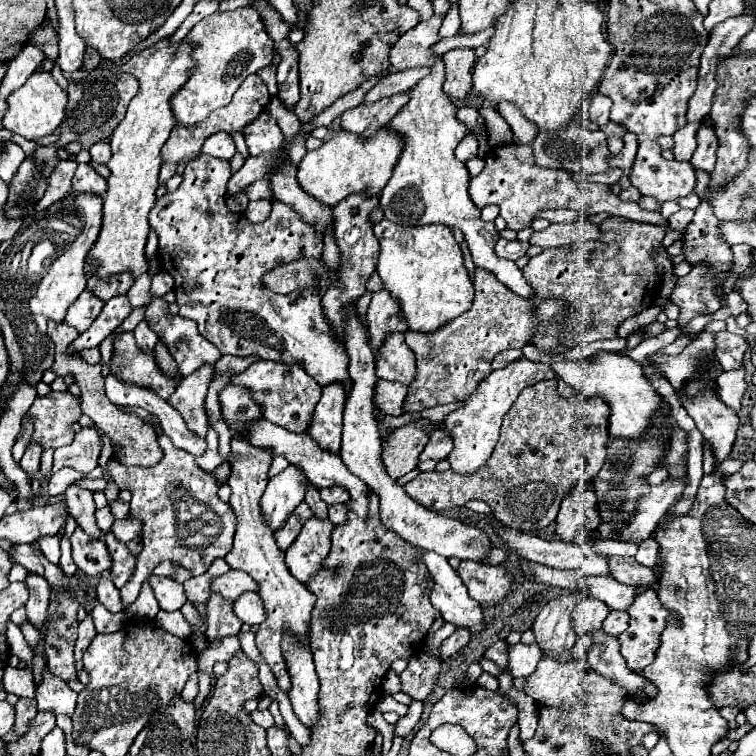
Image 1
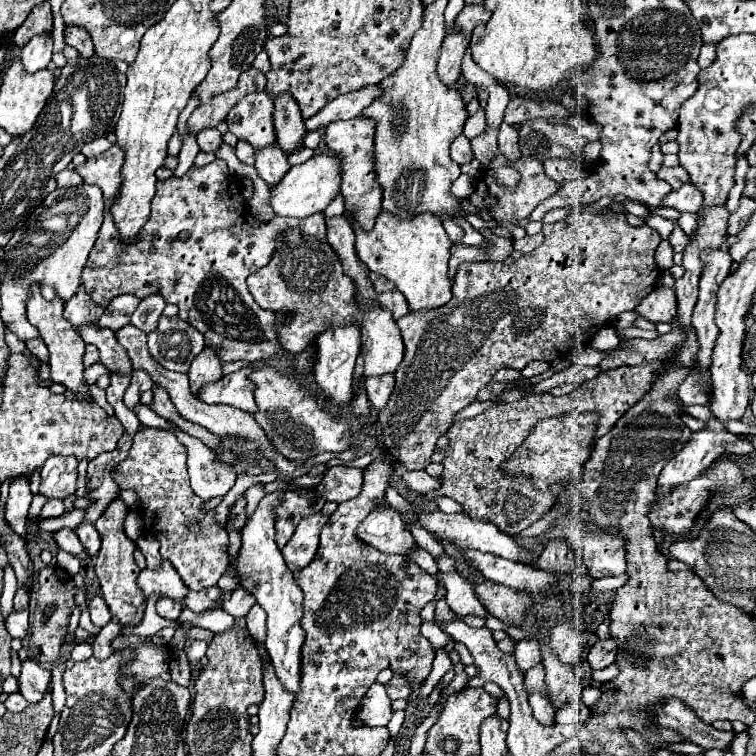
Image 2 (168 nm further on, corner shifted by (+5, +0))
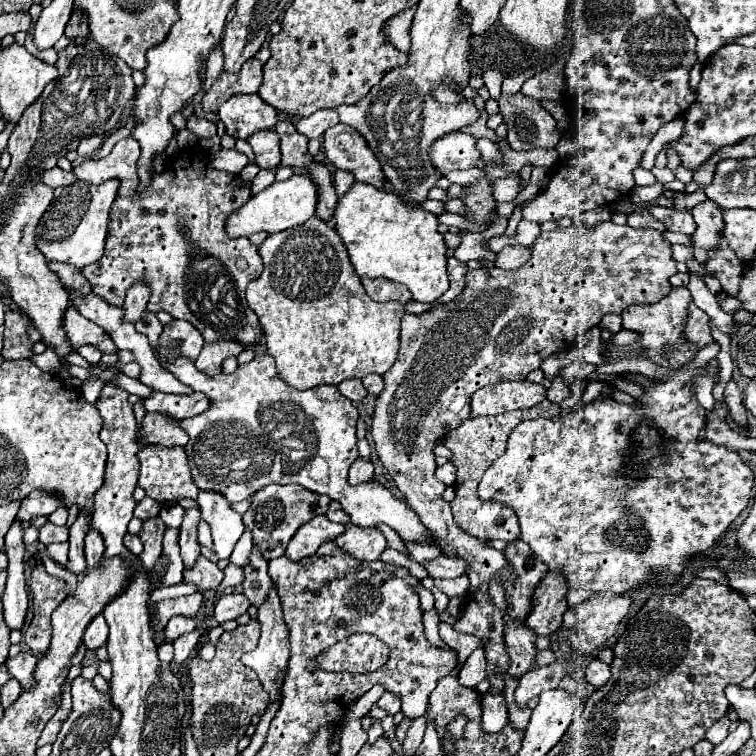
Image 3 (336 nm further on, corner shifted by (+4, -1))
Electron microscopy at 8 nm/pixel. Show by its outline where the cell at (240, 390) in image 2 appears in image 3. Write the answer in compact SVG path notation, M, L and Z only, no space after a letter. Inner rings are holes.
M154 392L150 398L144 400L146 412L168 412L176 420L184 420L190 416L198 416L210 408L210 398L202 392L194 392L190 396L174 396Z

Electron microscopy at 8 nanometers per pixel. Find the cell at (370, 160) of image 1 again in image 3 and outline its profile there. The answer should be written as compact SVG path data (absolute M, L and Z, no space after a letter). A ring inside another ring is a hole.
M294 174L284 182L276 180L266 190L252 196L244 208L230 214L226 230L230 232L230 236L250 236L252 232L258 232L258 230L266 230L270 234L282 232L292 226L304 224L308 218L312 218L316 212L316 204L318 204L318 186L314 184L312 176Z

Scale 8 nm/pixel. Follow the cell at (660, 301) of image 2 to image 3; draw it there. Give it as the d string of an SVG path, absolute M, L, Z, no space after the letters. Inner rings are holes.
M672 288L656 304L634 304L626 308L626 312L622 312L622 326L636 330L642 336L630 346L606 350L604 358L616 358L624 352L634 354L644 348L648 360L678 370L672 376L656 378L658 384L646 388L646 394L638 398L642 406L632 408L628 404L618 404L602 394L600 398L586 404L582 410L572 410L566 416L522 422L518 424L518 428L514 428L504 456L500 456L480 480L478 494L486 500L498 500L514 508L522 530L520 538L530 546L534 554L544 560L550 570L562 572L568 578L570 588L622 594L624 590L638 588L642 584L674 584L676 576L680 576L686 568L688 558L692 554L706 552L716 540L720 540L720 536L750 500L754 474L744 464L744 460L736 452L698 440L698 434L704 428L706 410L698 404L690 380L700 374L700 370L680 372L682 364L696 354L696 348L682 342L680 338L682 324L686 320L686 308L690 306L690 302L692 296L688 288ZM664 346L674 346L676 350L670 352L666 358ZM642 416L652 418L658 428L666 432L666 436L676 440L676 444L668 448L664 460L656 458L654 462L646 464L646 468L642 470L646 478L638 480L638 484L626 484L632 470L618 470L618 466L622 462L630 462L628 434Z

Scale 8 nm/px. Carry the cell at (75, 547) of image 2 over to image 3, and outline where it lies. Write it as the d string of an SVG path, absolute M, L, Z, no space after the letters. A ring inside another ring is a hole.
M46 522L40 528L40 538L42 544L52 544L52 542L68 542L68 526L56 526L52 522Z

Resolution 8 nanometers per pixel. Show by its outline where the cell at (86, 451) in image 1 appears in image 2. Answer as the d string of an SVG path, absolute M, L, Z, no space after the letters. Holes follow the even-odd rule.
M53 455L45 461L41 471L39 495L47 499L65 499L75 493L77 481L77 459Z

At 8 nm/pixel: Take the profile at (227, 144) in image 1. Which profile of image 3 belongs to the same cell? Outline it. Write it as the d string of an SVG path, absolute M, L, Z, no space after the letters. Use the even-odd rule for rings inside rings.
M196 114L188 118L186 128L188 128L192 134L196 134L198 138L212 138L212 136L216 136L216 124L212 124L210 120L198 118Z

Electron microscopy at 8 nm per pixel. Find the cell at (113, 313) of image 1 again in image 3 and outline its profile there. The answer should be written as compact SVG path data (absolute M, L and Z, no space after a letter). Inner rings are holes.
M134 284L134 288L130 288L130 292L126 294L126 302L124 302L124 322L136 322L142 312L146 310L148 304L148 294L150 290L146 290L146 284Z

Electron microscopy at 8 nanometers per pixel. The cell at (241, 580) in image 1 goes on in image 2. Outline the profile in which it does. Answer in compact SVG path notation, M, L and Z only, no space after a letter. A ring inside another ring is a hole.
M215 585L215 587L209 587L209 589L203 589L203 591L189 591L187 597L183 599L183 605L195 613L201 613L209 607L213 607L213 603L221 597L221 589Z

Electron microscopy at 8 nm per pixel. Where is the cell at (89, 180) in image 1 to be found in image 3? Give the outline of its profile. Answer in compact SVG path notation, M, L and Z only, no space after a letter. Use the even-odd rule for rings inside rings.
M52 168L52 170L46 170L42 174L42 180L52 186L52 188L58 188L58 186L68 186L68 184L74 184L76 182L76 176L72 172L64 172L60 168Z

